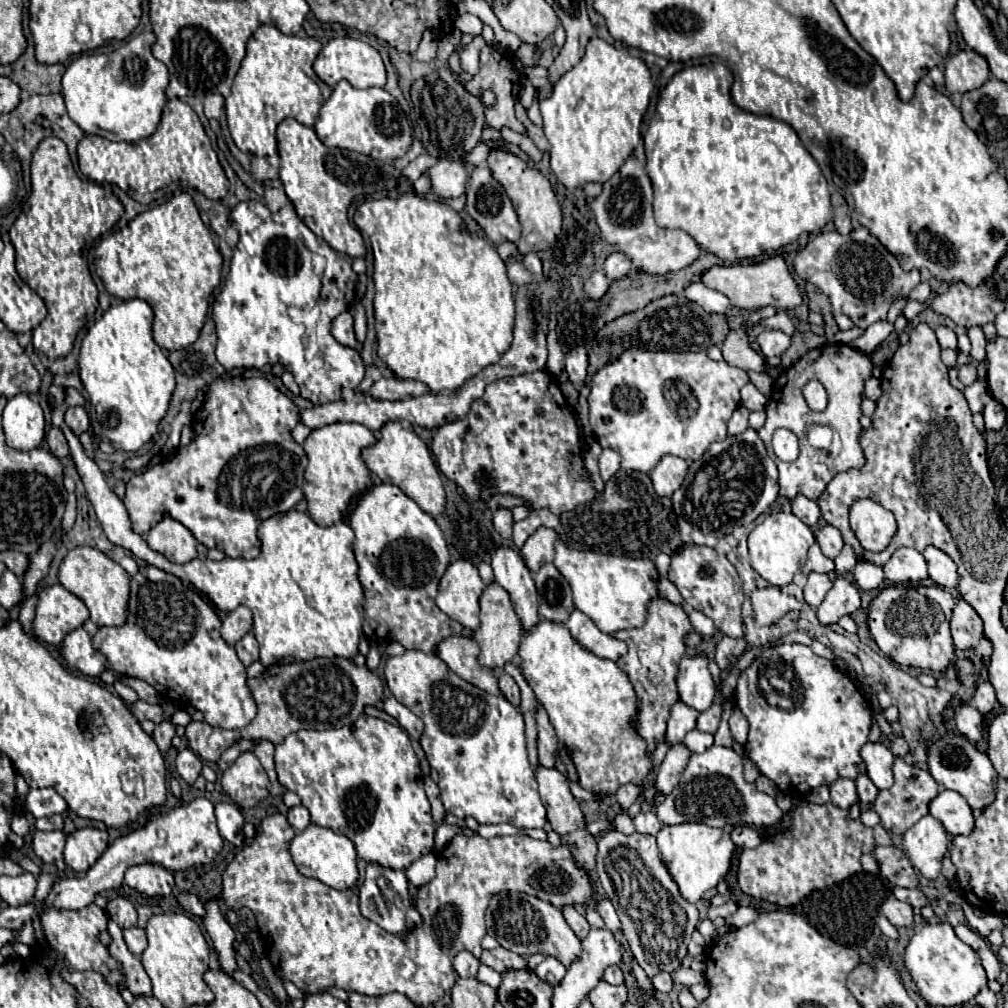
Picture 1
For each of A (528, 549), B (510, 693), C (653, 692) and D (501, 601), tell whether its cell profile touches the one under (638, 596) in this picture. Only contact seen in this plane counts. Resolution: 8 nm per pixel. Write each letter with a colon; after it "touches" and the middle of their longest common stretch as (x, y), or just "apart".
A: touches (554, 550)
B: apart
C: touches (644, 619)
D: apart

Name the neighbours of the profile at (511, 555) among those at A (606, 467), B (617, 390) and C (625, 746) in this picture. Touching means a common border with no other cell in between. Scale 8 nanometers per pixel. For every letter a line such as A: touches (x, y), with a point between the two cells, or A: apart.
A: apart
B: apart
C: touches (532, 626)

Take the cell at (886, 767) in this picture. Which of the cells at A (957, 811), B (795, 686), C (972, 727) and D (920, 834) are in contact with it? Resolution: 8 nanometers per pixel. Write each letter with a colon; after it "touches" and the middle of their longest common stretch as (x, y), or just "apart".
A: apart
B: touches (860, 756)
C: apart
D: apart

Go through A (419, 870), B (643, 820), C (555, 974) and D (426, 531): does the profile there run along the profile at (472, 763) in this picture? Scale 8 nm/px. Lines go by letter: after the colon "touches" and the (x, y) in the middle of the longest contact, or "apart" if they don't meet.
A: apart
B: apart
C: apart
D: touches (421, 650)

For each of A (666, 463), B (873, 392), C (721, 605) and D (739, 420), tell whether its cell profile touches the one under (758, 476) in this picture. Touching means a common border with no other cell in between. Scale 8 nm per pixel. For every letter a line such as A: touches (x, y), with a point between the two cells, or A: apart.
A: touches (682, 479)
B: apart
C: touches (699, 545)
D: touches (738, 434)

